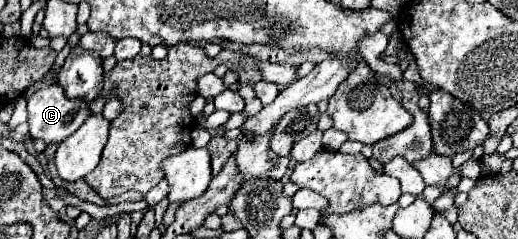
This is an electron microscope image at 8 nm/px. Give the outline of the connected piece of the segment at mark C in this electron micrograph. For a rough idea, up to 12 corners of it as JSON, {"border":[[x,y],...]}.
{"border":[[58,84],[28,98],[30,136],[62,142],[90,116]]}

